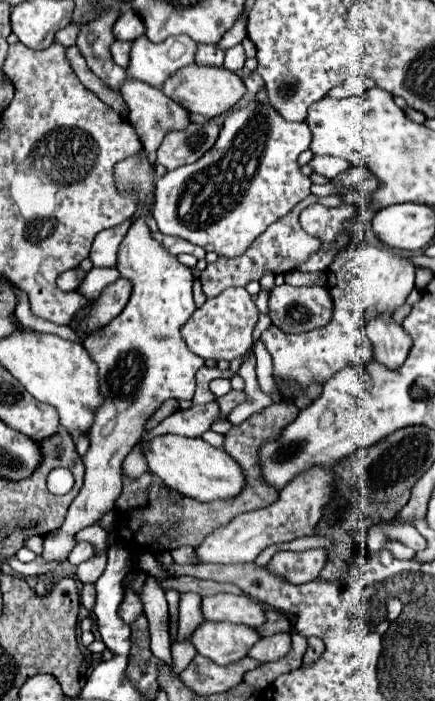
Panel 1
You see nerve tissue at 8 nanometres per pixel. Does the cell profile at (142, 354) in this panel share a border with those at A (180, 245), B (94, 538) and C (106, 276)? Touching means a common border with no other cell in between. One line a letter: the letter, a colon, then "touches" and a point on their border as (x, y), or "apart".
A: touches (167, 250)
B: touches (83, 529)
C: touches (118, 270)

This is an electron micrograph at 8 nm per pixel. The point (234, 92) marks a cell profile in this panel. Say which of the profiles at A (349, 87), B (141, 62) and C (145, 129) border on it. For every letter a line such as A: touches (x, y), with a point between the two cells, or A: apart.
A: apart
B: touches (175, 72)
C: touches (174, 101)

